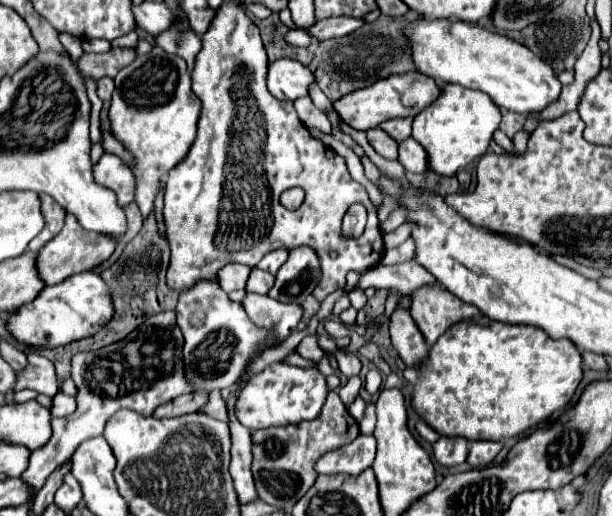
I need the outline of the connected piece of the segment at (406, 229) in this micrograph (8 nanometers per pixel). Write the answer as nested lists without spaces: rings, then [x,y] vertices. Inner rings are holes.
[[[404,224],[404,226],[400,226],[398,230],[394,230],[394,232],[390,232],[390,234],[384,236],[384,246],[386,246],[386,248],[396,248],[396,246],[400,246],[408,236],[410,236],[410,224]]]

